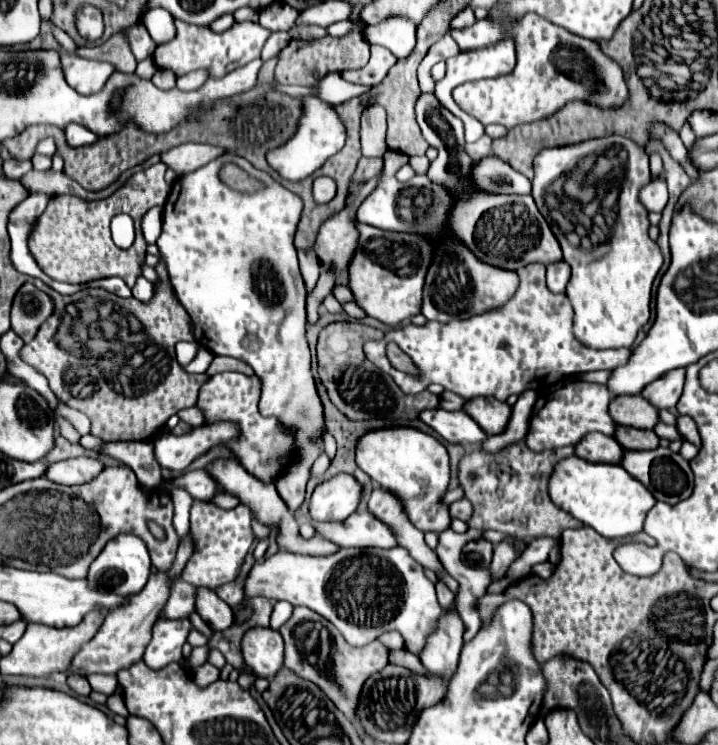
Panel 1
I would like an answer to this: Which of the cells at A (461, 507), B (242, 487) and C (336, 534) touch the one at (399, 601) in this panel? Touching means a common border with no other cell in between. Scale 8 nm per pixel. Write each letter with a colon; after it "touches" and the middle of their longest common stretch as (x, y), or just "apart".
A: apart
B: touches (310, 554)
C: touches (369, 546)

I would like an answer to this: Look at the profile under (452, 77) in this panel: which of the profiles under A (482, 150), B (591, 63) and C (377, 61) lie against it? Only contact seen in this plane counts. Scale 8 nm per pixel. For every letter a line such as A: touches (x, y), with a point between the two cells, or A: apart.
A: touches (477, 140)
B: touches (484, 78)
C: apart

